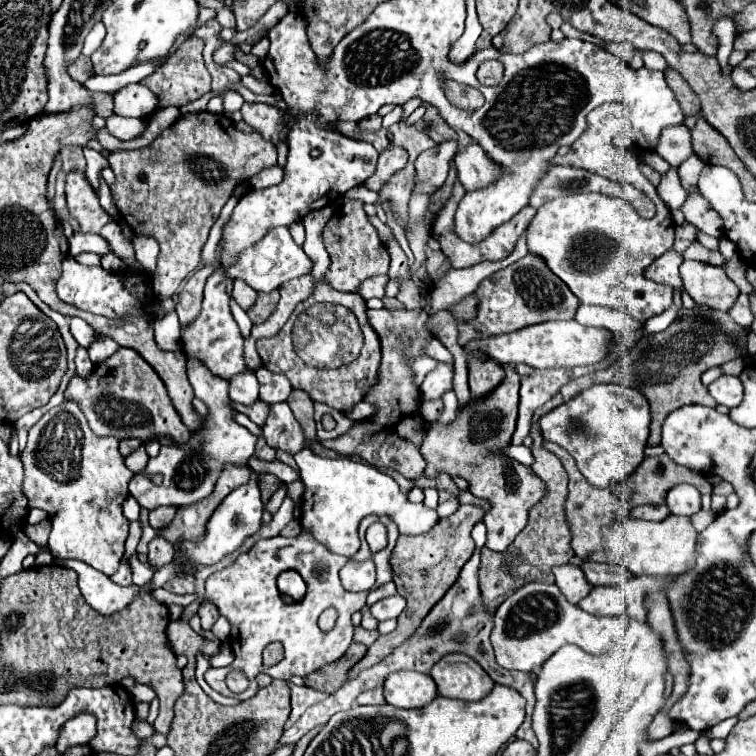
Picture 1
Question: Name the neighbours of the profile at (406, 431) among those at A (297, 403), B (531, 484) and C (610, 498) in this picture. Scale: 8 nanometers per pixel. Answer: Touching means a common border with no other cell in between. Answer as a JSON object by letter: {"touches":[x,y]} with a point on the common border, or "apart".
{"A":{"touches":[329,448]},"B":{"touches":[421,451]},"C":"apart"}

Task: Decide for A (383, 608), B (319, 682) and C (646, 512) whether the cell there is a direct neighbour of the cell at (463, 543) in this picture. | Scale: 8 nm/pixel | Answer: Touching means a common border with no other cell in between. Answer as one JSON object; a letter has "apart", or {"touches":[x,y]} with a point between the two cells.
{"A":{"touches":[405,600]},"B":{"touches":[357,662]},"C":"apart"}

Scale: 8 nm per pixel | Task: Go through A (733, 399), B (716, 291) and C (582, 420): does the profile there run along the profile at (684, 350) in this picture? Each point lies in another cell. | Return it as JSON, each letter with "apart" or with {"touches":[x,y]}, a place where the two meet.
{"A":{"touches":[711,395]},"B":{"touches":[705,306]},"C":{"touches":[627,386]}}

